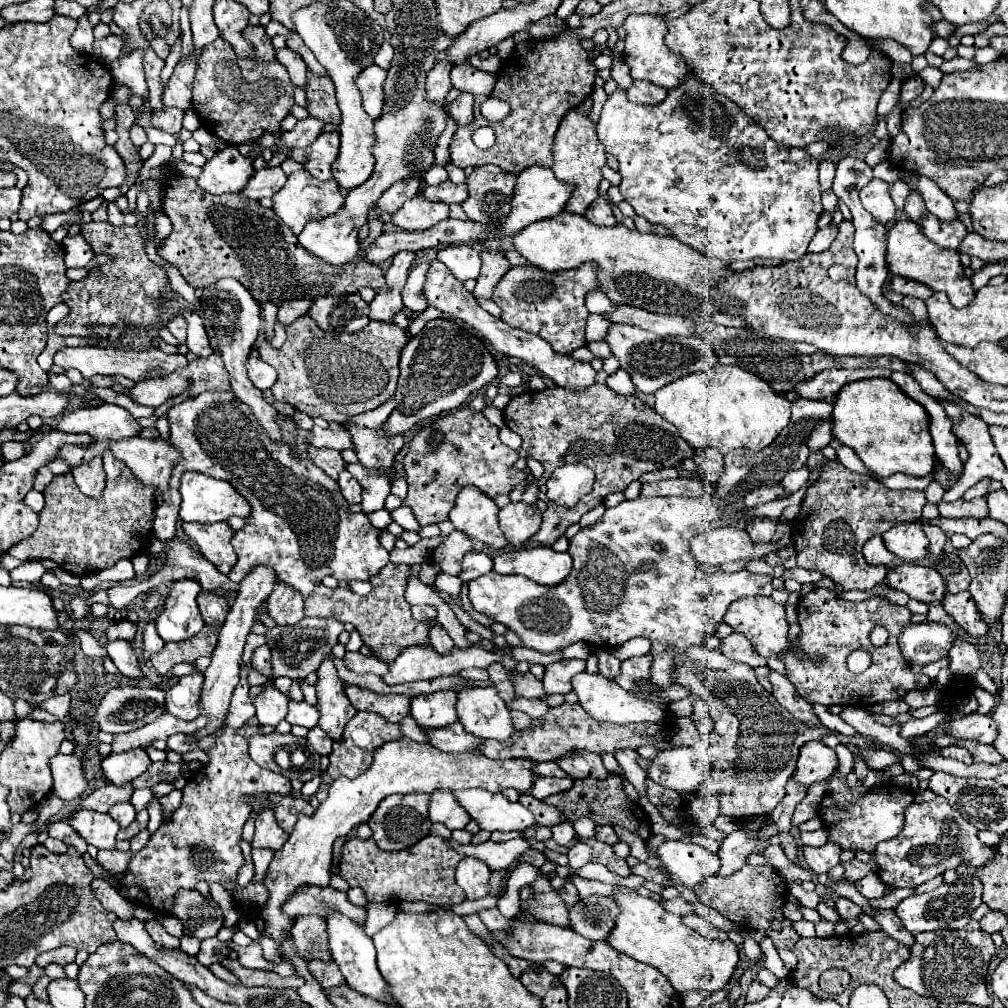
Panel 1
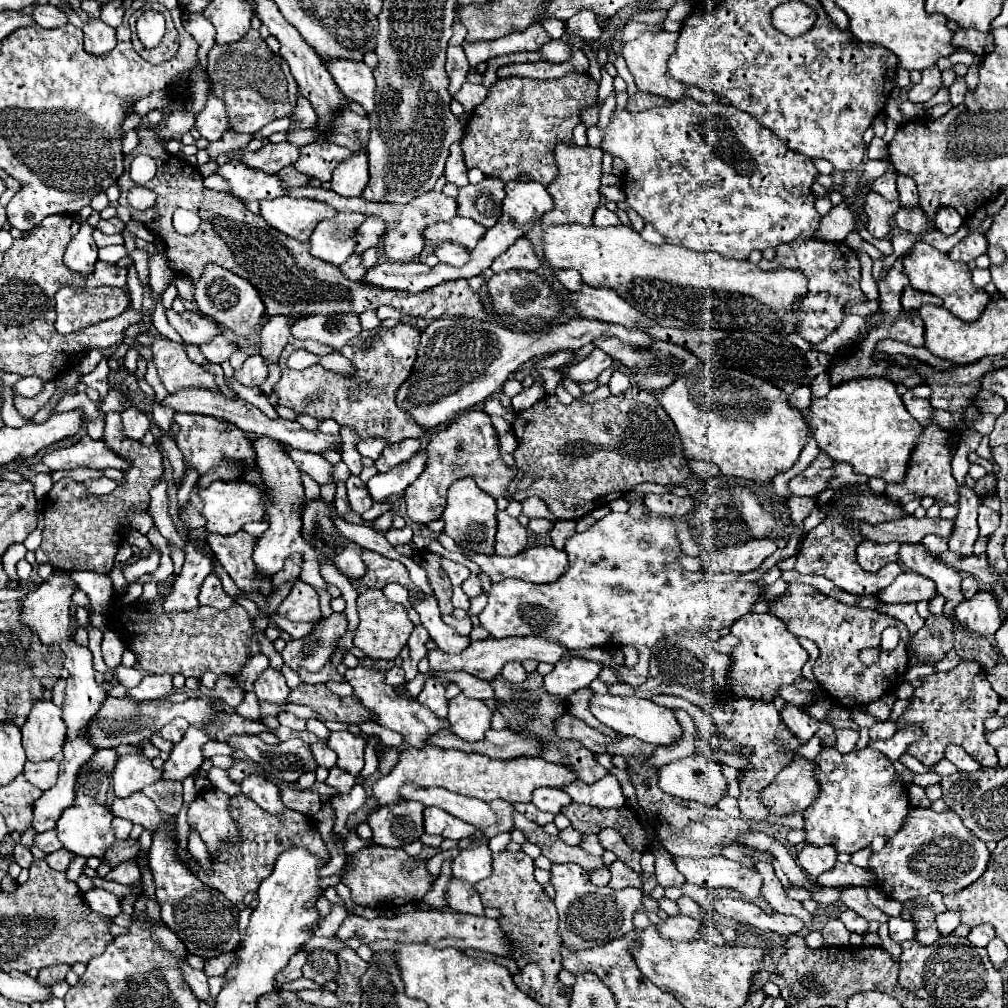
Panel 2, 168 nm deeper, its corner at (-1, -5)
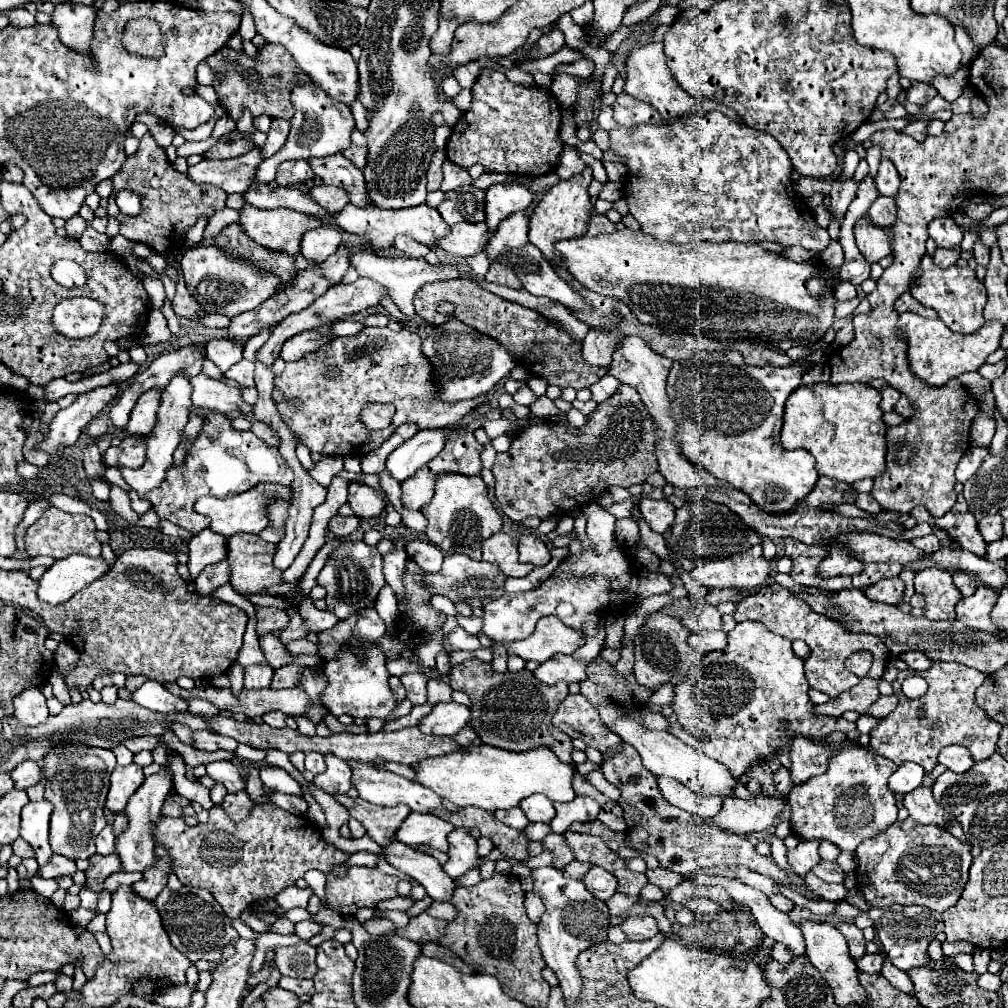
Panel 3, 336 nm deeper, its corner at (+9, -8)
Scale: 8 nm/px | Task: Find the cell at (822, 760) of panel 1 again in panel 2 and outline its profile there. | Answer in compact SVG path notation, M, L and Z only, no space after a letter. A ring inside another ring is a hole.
M794 759L776 779L762 789L760 799L774 817L802 813L818 797L818 781L814 777L814 761Z

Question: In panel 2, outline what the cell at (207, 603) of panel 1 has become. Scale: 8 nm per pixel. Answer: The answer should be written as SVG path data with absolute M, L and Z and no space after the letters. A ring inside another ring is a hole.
M210 573L200 589L200 605L210 605L210 607L216 607L216 609L228 609L234 599L226 595L226 591L222 589L222 583L218 579L216 573Z

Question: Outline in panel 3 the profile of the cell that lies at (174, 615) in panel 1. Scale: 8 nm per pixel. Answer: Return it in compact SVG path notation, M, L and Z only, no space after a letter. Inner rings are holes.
M202 530L200 534L192 536L188 540L188 570L190 570L188 582L196 580L200 570L224 558L226 558L226 538L224 536L214 534L212 530Z

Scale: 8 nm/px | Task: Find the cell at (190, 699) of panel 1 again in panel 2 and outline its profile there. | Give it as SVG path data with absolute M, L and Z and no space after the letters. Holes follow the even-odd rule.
M174 719L174 723L168 723L166 727L162 727L162 731L158 731L158 735L170 743L178 743L184 737L186 729L188 729L186 719Z

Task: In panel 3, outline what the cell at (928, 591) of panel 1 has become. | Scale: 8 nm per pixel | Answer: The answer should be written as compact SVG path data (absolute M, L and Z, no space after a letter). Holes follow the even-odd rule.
M896 576L890 580L880 580L872 584L870 588L864 590L866 596L874 602L884 602L884 604L900 604L904 596L904 582Z

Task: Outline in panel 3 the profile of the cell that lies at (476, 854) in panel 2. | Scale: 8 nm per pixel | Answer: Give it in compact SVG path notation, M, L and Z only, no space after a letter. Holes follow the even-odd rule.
M466 828L452 830L448 836L448 842L450 842L450 850L448 850L450 860L444 864L444 872L450 878L458 880L468 870L472 870L472 866L478 862L478 858L480 858L478 856L478 844L468 834Z

